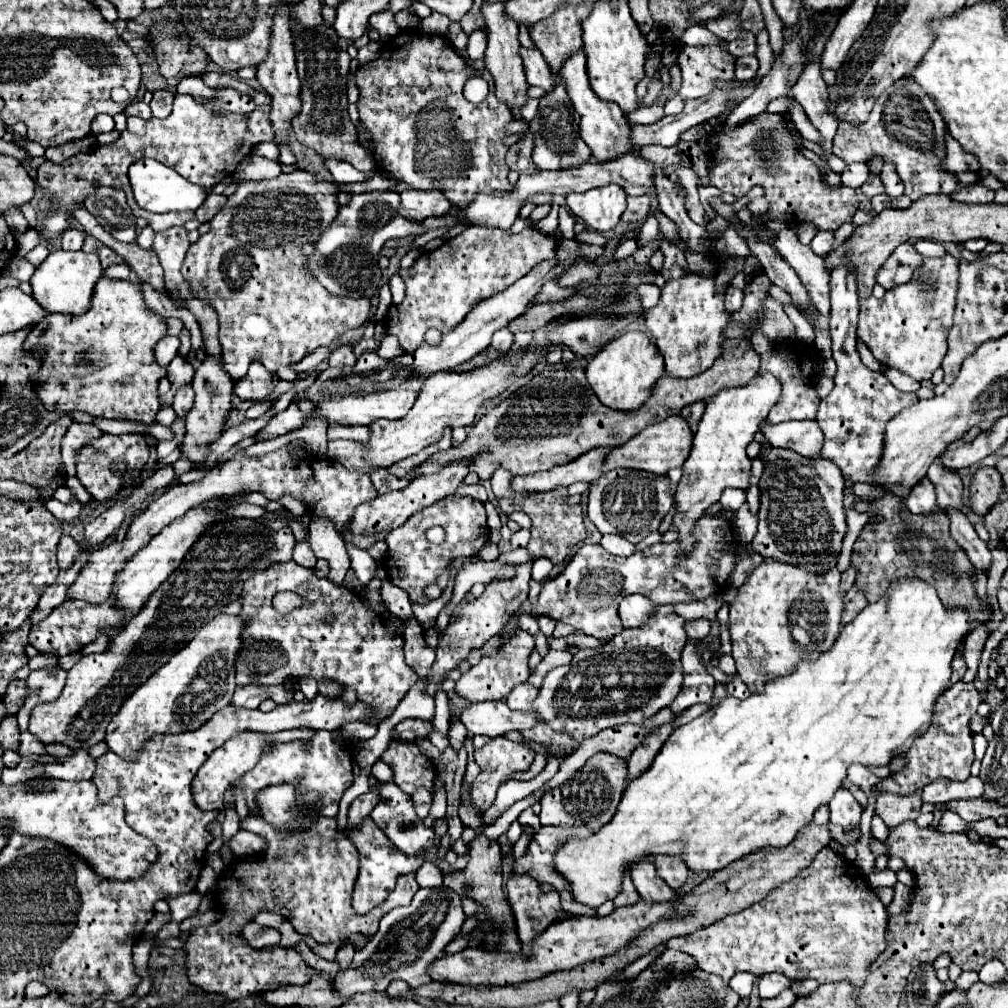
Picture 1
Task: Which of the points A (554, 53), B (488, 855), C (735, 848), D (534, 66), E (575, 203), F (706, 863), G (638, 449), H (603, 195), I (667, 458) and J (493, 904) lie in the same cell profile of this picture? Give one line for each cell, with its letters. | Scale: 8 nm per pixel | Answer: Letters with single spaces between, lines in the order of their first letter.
A
B J
C F
D
E H
G I

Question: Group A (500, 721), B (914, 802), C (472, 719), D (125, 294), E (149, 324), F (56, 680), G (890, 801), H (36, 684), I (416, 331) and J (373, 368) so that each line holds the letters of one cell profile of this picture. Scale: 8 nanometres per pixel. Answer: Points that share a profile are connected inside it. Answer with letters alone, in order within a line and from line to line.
A C
B G
D E
F H
I
J

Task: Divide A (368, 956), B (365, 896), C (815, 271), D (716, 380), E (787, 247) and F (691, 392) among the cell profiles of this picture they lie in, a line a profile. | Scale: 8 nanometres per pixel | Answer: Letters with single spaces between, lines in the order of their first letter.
A
B
C E
D F

